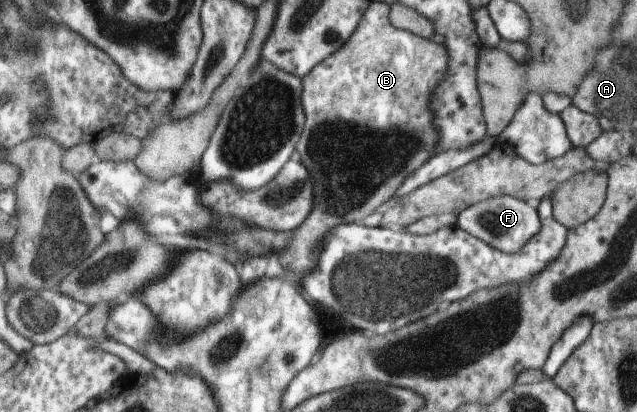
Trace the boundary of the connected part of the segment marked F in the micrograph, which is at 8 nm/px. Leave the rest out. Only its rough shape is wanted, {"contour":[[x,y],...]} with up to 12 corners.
{"contour":[[489,198],[456,216],[457,227],[506,254],[541,232],[520,198]]}

